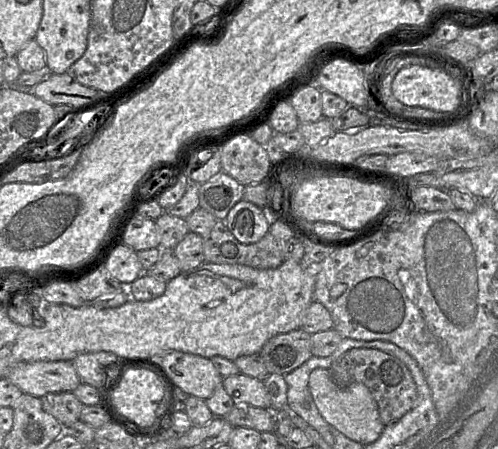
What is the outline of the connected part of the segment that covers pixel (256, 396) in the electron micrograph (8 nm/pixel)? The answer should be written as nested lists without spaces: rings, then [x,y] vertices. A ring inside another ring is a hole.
[[[240,372],[223,377],[222,384],[235,405],[251,405],[271,409],[271,399],[263,380]]]

